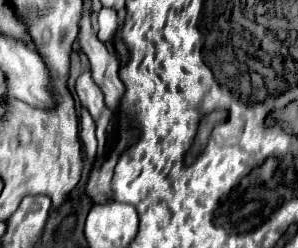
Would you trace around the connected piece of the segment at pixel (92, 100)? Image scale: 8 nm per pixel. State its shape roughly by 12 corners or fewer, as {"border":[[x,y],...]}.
{"border":[[89,72],[77,78],[77,96],[93,118],[103,110],[103,94]]}

